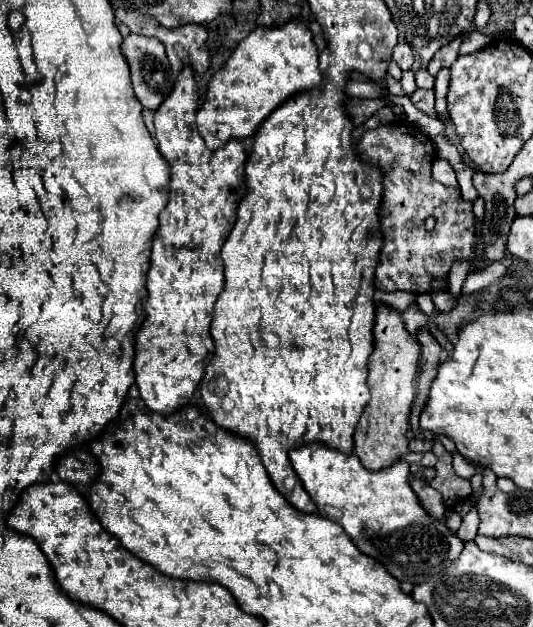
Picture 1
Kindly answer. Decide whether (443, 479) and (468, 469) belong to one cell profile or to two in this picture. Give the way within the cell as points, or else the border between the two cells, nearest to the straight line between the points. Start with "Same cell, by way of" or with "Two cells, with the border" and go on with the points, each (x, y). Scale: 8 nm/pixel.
Two cells, with the border (451, 454), (454, 472), (456, 472), (456, 474), (458, 476), (461, 476), (462, 478), (470, 479)

